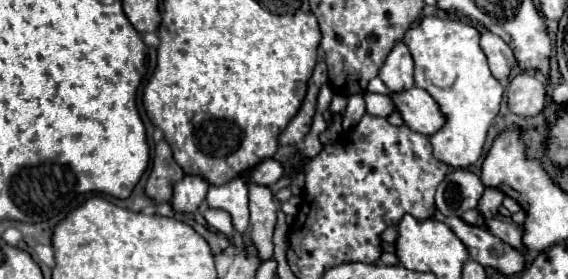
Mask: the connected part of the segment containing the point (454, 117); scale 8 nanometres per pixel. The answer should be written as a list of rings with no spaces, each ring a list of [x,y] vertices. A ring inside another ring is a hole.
[[[424,17],[404,35],[404,43],[414,59],[416,87],[428,91],[448,117],[446,125],[436,133],[436,137],[430,137],[434,157],[454,169],[464,169],[480,159],[488,127],[498,115],[502,103],[504,89],[492,77],[478,39],[480,33],[472,25],[440,17]]]

